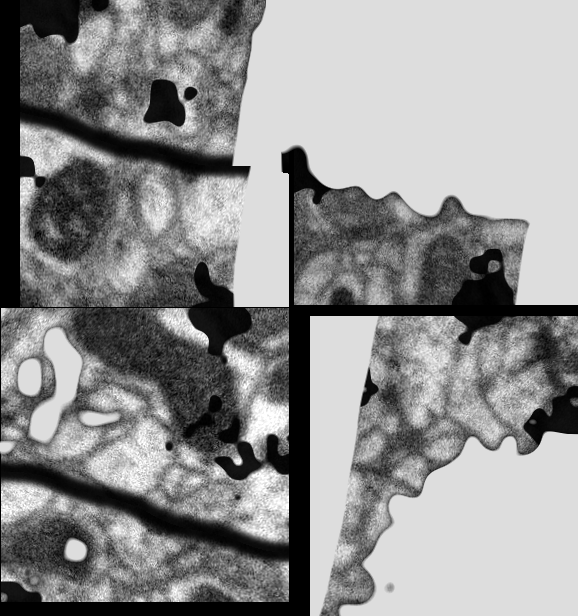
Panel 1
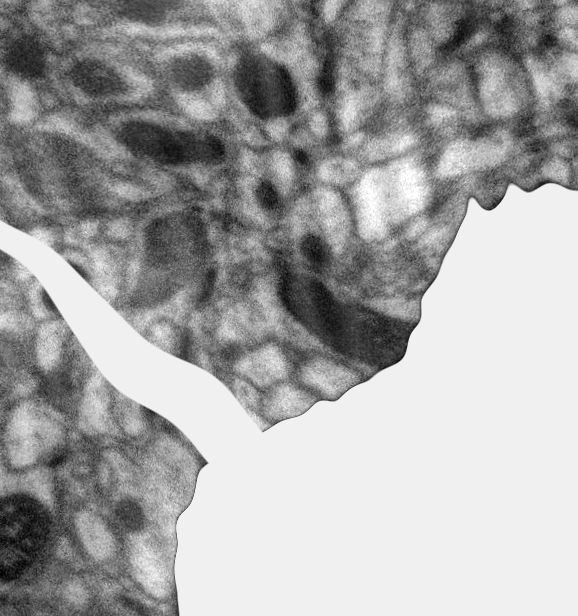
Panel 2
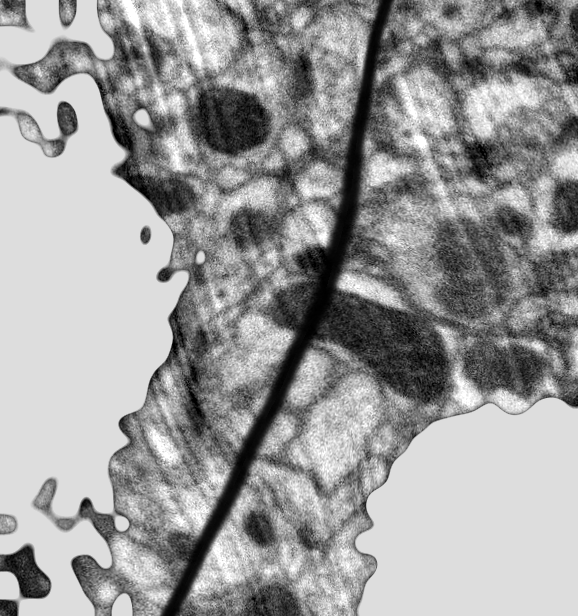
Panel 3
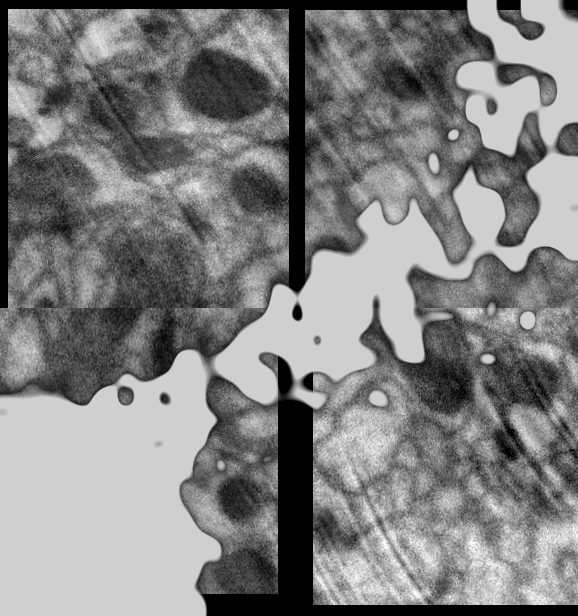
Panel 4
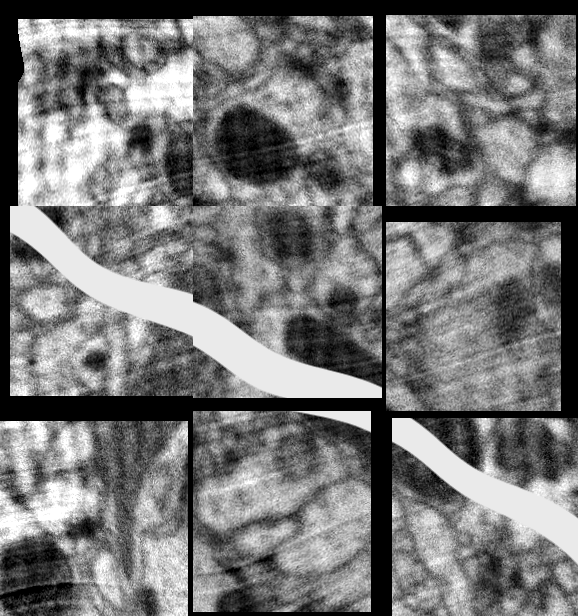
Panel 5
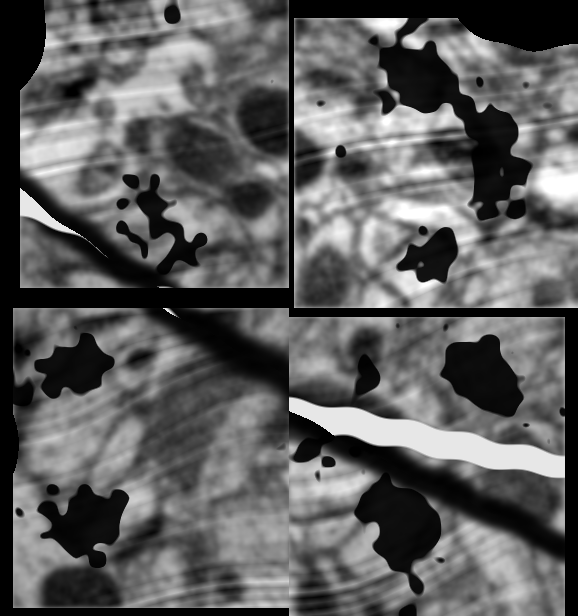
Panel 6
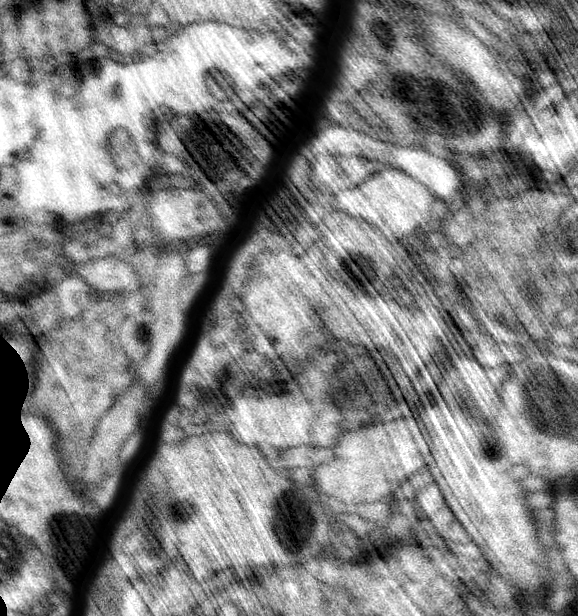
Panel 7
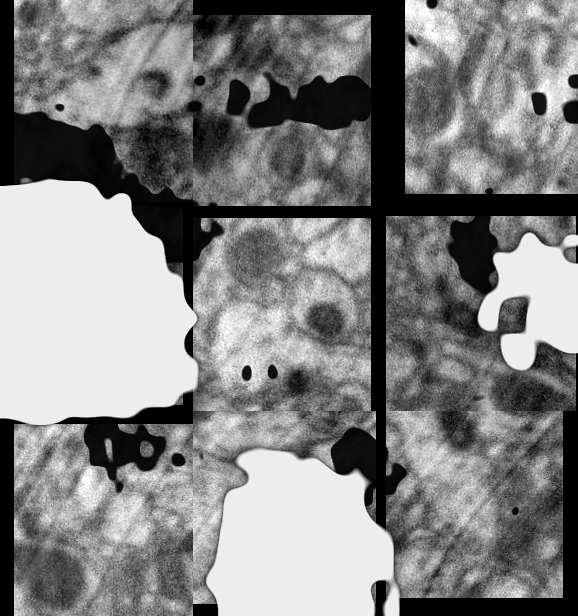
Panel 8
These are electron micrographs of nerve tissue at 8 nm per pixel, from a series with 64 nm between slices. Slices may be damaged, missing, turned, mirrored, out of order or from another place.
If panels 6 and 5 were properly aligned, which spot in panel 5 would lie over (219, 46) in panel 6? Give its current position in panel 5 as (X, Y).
(217, 59)

